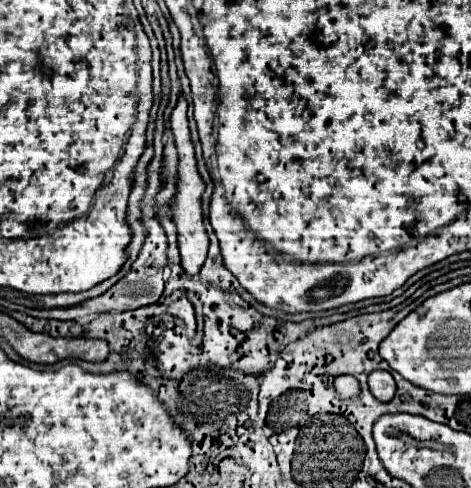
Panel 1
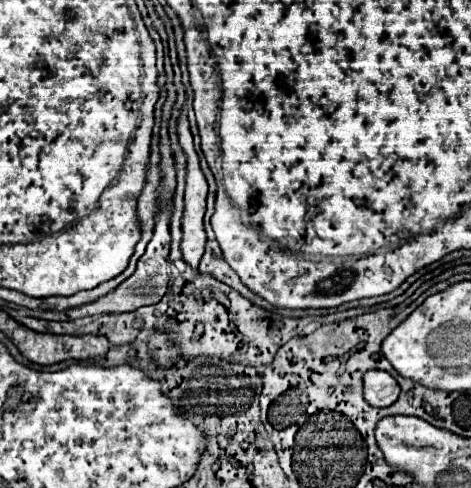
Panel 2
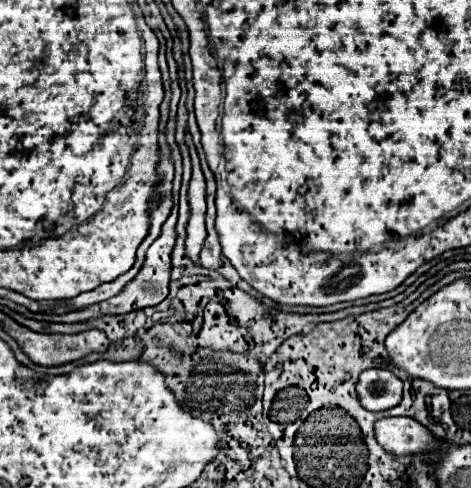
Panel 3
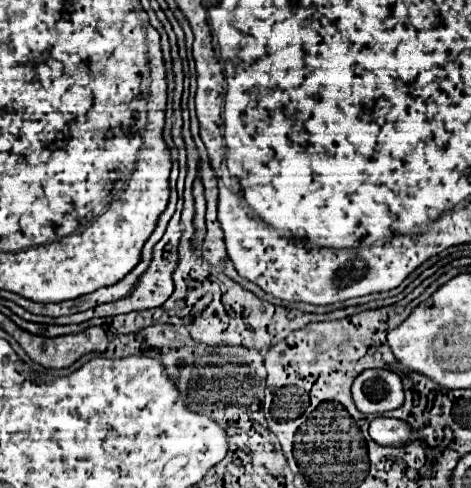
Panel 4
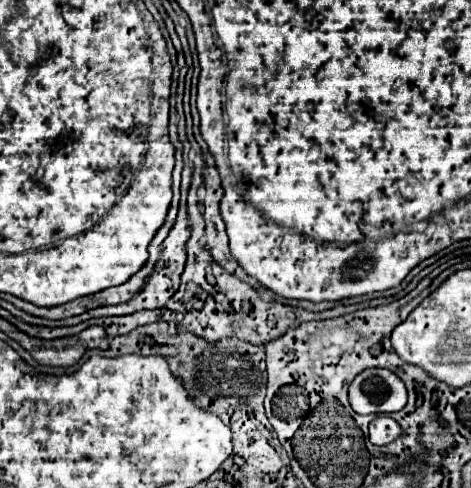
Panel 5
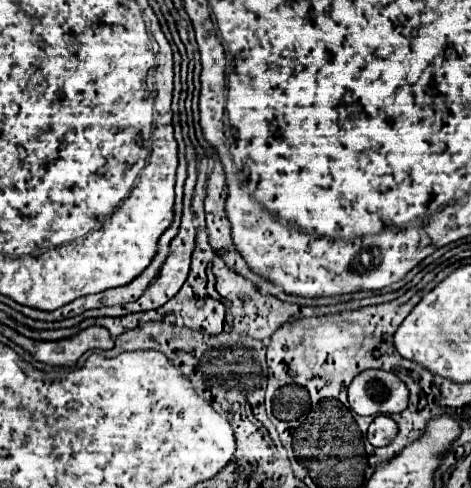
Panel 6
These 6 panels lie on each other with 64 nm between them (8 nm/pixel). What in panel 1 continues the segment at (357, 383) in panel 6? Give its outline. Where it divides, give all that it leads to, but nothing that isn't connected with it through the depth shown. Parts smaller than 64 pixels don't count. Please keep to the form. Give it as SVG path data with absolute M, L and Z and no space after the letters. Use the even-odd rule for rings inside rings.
M374 370L370 372L368 376L368 386L372 390L372 394L382 400L382 402L388 402L392 400L394 392L396 392L396 384L394 384L394 378L390 372L386 370Z

